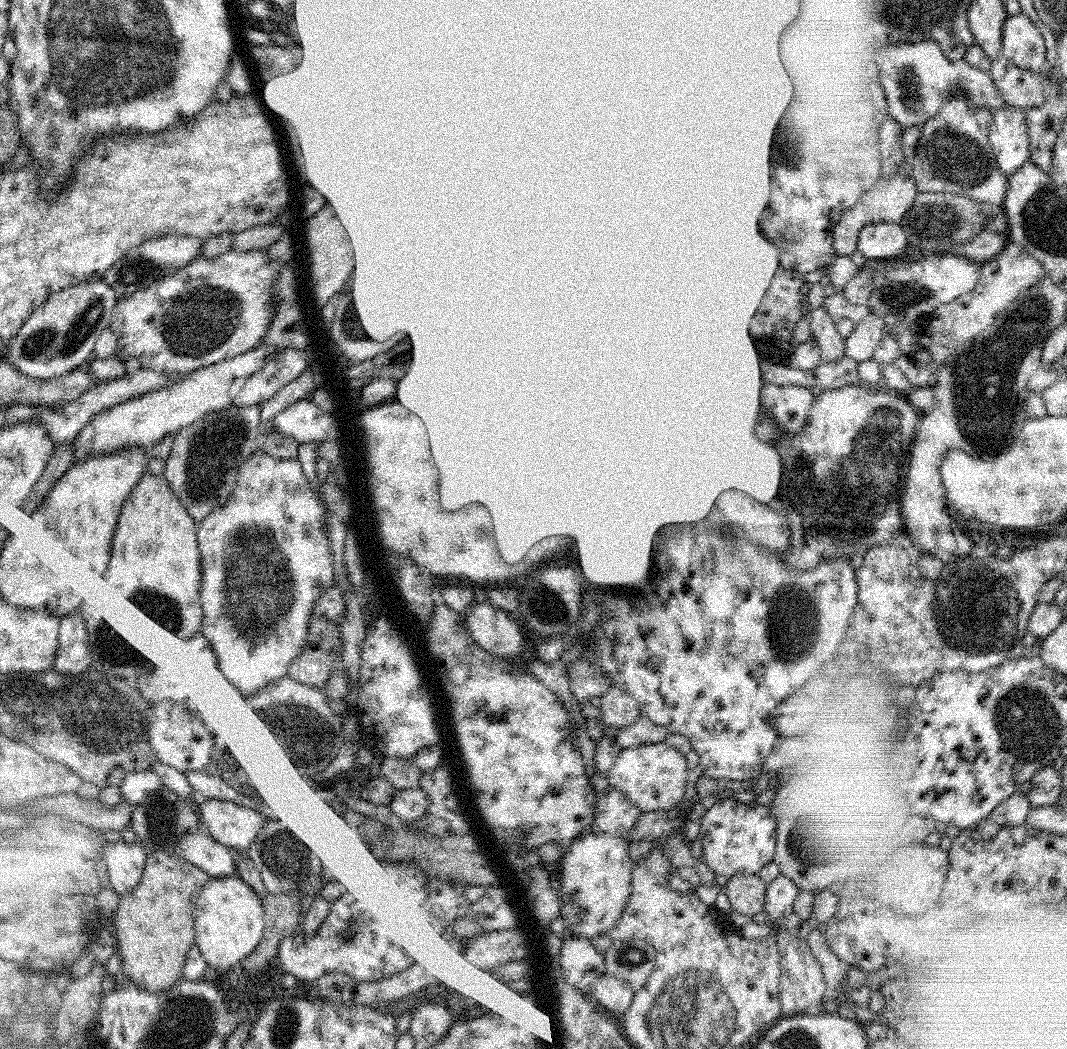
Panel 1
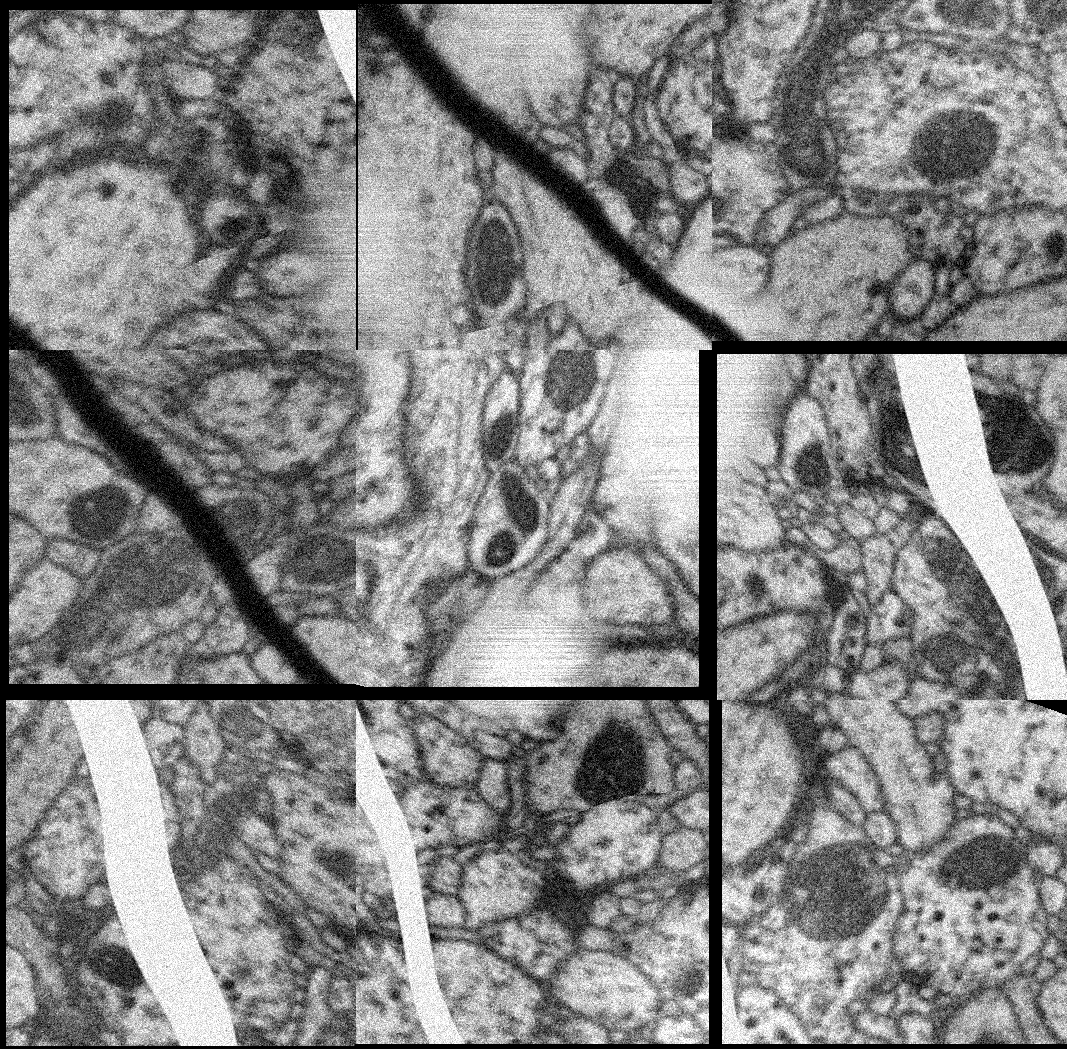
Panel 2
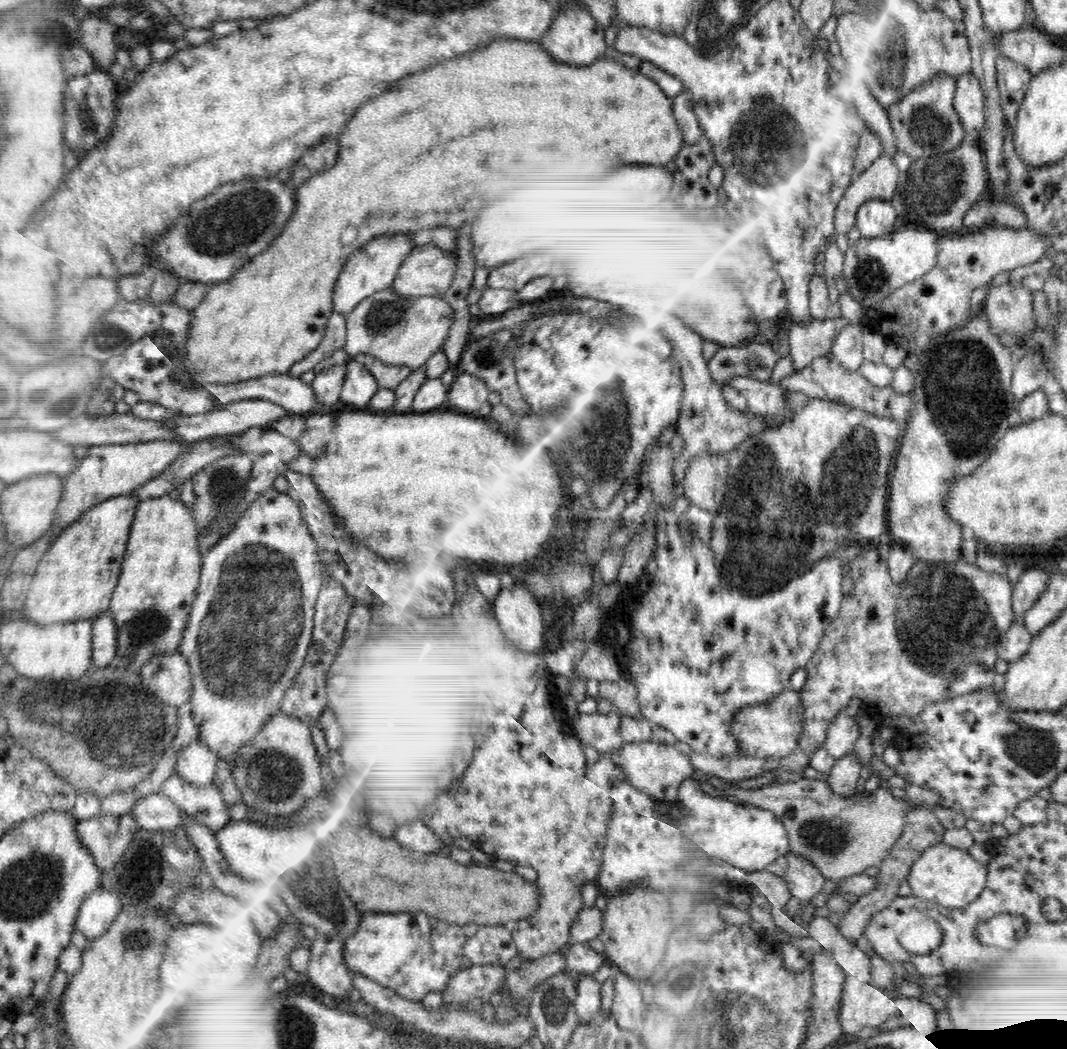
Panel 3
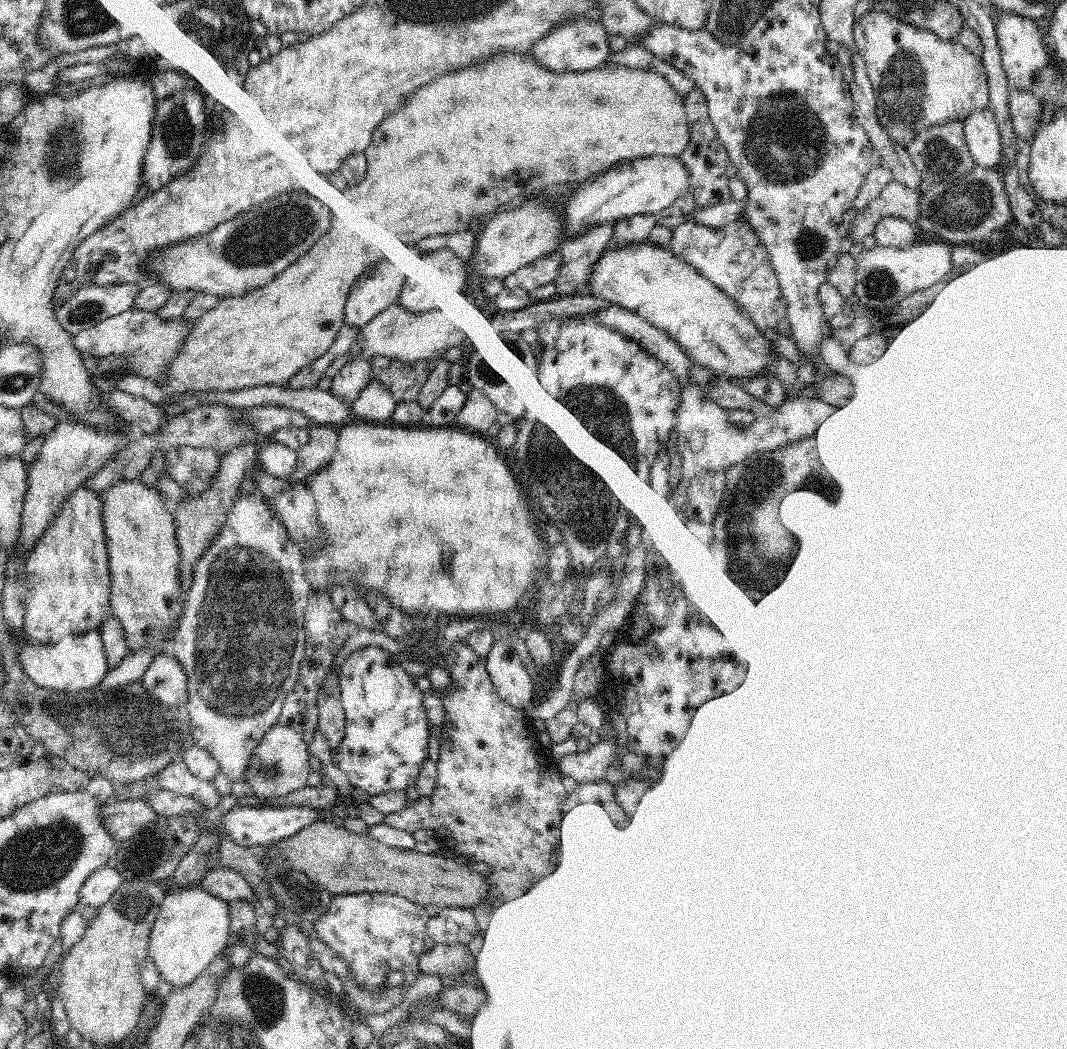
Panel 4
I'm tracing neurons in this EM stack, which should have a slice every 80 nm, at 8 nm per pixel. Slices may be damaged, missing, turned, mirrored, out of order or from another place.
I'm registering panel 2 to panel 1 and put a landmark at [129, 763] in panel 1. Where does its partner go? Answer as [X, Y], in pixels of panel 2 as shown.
[195, 584]

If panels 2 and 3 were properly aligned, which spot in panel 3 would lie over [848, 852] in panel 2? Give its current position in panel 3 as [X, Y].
[981, 614]

